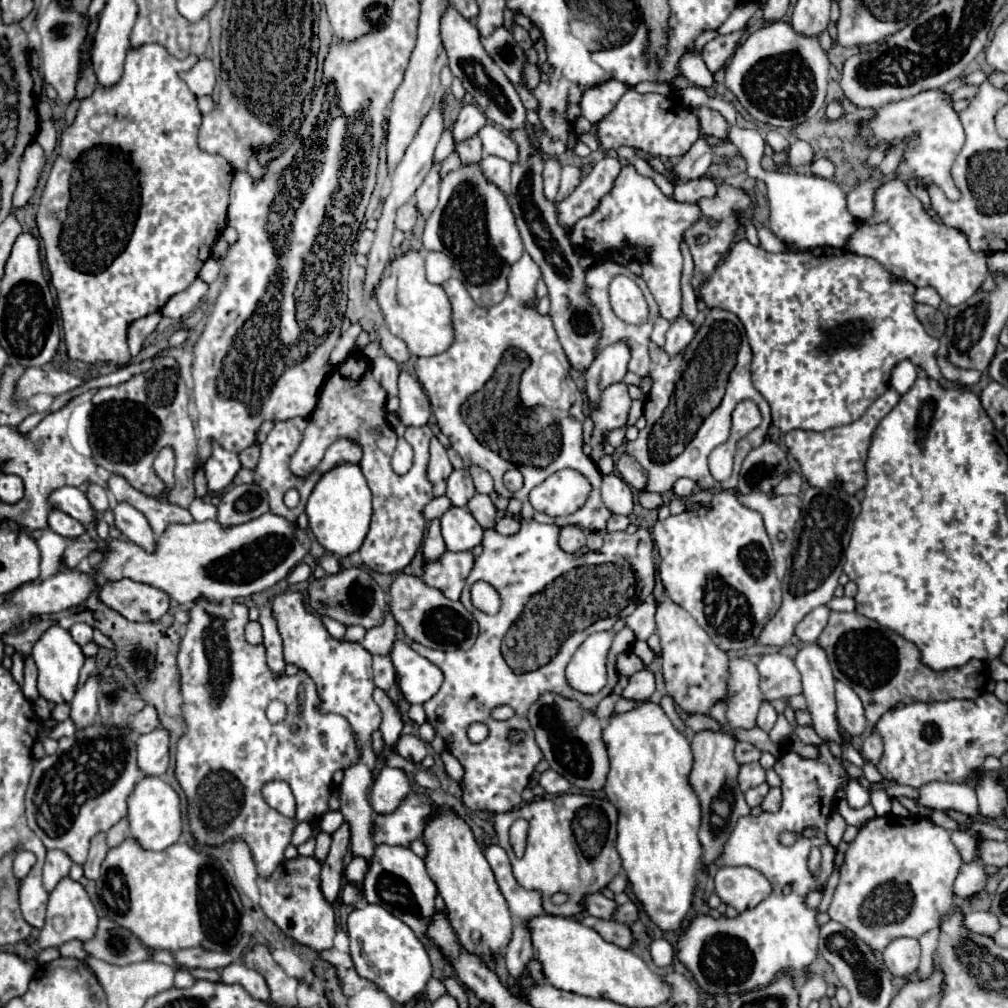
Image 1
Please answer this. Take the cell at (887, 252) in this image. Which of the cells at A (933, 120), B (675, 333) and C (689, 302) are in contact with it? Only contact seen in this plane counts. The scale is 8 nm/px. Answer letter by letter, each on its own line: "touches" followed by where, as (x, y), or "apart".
A: touches (899, 179)
B: apart
C: apart

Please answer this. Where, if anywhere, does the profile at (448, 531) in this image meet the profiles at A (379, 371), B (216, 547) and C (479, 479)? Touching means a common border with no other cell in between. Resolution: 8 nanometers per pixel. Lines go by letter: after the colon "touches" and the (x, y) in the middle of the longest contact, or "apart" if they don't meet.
A: apart
B: apart
C: apart

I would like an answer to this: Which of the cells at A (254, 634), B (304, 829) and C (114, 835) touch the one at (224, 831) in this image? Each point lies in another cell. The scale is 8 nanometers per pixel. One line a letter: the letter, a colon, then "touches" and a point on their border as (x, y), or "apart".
A: touches (245, 638)
B: touches (295, 826)
C: apart

